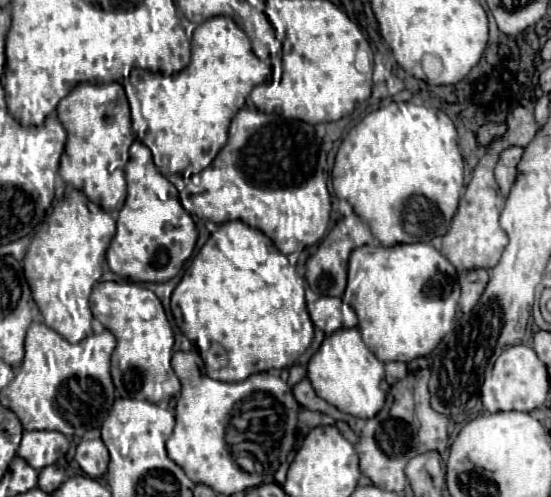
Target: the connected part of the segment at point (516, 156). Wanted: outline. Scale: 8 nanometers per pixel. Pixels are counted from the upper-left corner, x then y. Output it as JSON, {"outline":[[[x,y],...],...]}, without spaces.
{"outline":[[[516,145],[508,147],[500,153],[500,159],[496,163],[494,173],[496,173],[496,181],[498,181],[504,197],[510,193],[510,189],[518,177],[518,161],[522,159],[522,153],[524,153],[524,149],[516,147]]]}

